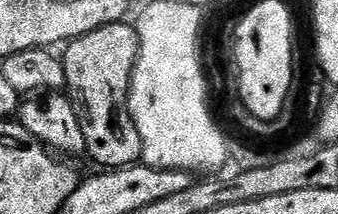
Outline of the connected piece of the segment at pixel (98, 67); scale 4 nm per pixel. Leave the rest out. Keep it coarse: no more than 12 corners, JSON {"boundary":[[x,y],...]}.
{"boundary":[[101,25],[61,51],[103,169],[143,157],[127,110],[139,33]]}

